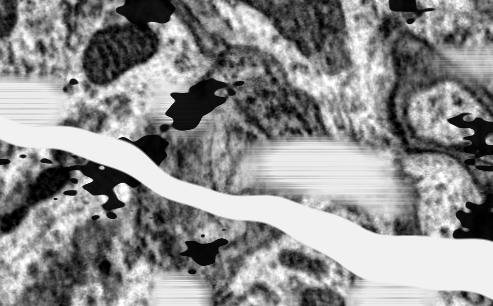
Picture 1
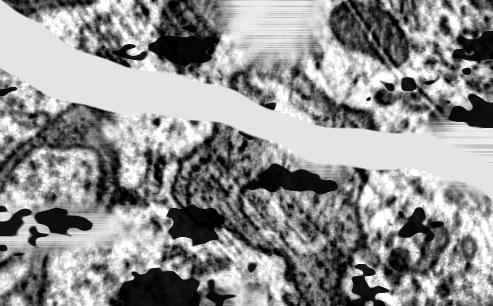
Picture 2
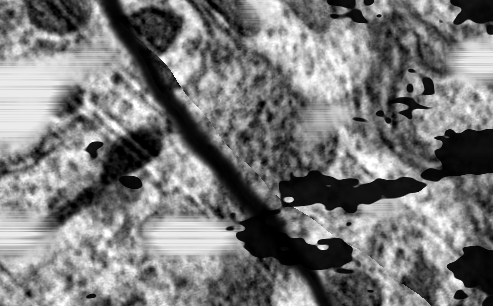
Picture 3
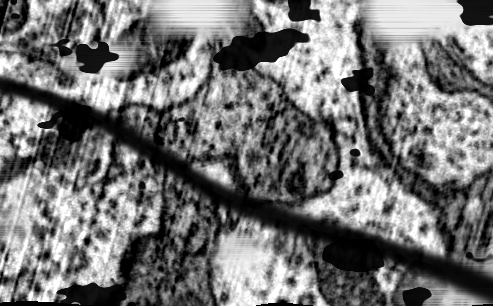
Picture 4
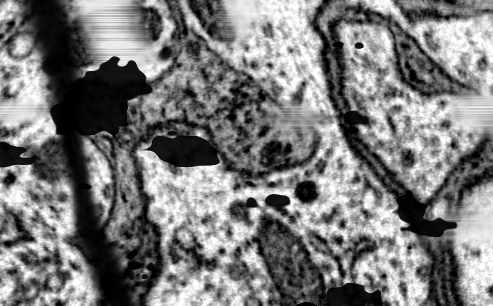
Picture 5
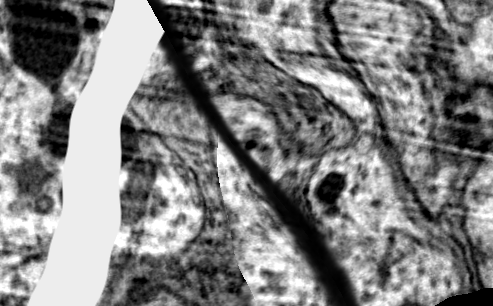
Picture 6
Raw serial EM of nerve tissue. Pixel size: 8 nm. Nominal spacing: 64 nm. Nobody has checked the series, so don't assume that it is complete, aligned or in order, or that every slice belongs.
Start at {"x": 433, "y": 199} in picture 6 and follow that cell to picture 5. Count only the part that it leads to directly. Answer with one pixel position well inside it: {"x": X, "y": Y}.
{"x": 421, "y": 137}

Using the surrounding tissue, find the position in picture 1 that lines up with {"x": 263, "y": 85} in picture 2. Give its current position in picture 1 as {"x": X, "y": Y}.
{"x": 237, "y": 74}

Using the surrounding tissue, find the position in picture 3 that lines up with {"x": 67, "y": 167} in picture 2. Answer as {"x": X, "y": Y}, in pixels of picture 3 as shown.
{"x": 442, "y": 97}

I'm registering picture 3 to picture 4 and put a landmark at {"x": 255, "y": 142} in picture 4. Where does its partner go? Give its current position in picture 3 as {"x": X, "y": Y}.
{"x": 246, "y": 126}

